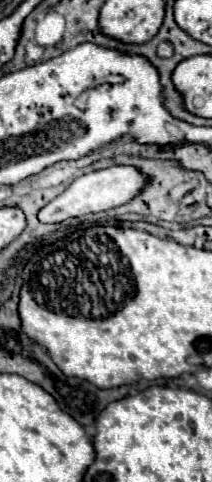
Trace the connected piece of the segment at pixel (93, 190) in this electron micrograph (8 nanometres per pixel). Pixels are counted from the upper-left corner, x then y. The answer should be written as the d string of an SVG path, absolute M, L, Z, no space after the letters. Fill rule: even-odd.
M109 166L103 170L93 170L89 174L79 176L63 194L59 194L55 200L51 200L51 204L47 204L39 212L39 220L47 222L47 224L55 224L65 218L83 216L83 214L91 214L91 212L103 212L109 208L123 206L123 204L131 202L135 196L139 196L149 182L151 182L151 176L143 174L135 166Z

